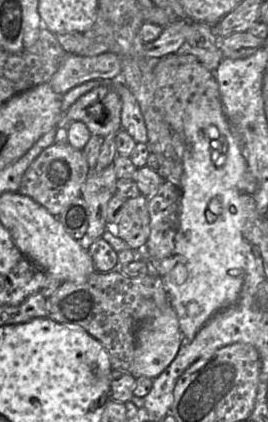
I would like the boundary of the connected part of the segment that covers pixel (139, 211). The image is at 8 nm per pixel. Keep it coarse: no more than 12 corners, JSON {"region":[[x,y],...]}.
{"region":[[127,199],[118,223],[106,228],[132,250],[150,234],[148,199]]}

